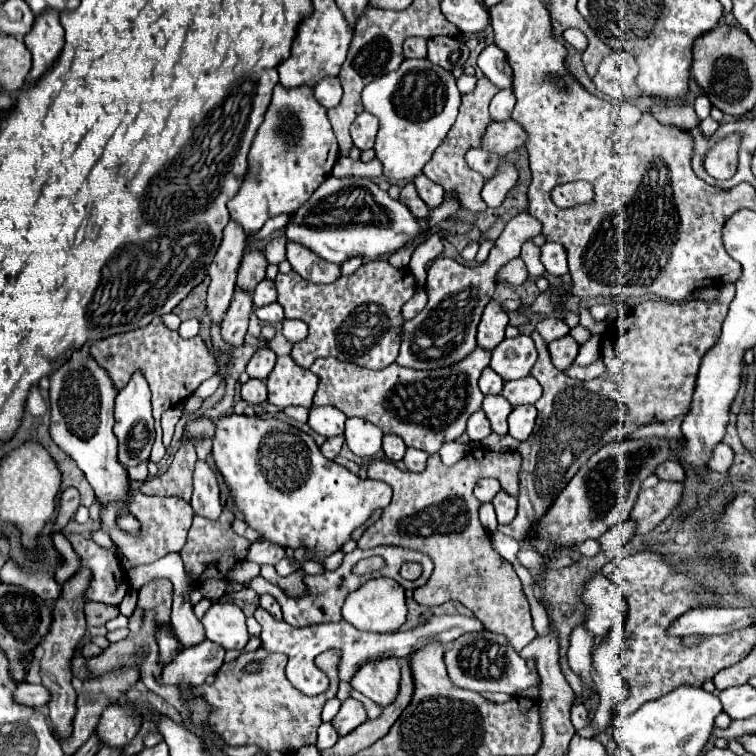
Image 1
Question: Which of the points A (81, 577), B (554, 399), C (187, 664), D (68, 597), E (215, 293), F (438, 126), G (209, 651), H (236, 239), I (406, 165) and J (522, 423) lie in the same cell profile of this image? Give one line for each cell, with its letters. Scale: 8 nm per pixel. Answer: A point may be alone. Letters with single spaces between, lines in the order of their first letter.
A D
B
C G
E H
F I
J

